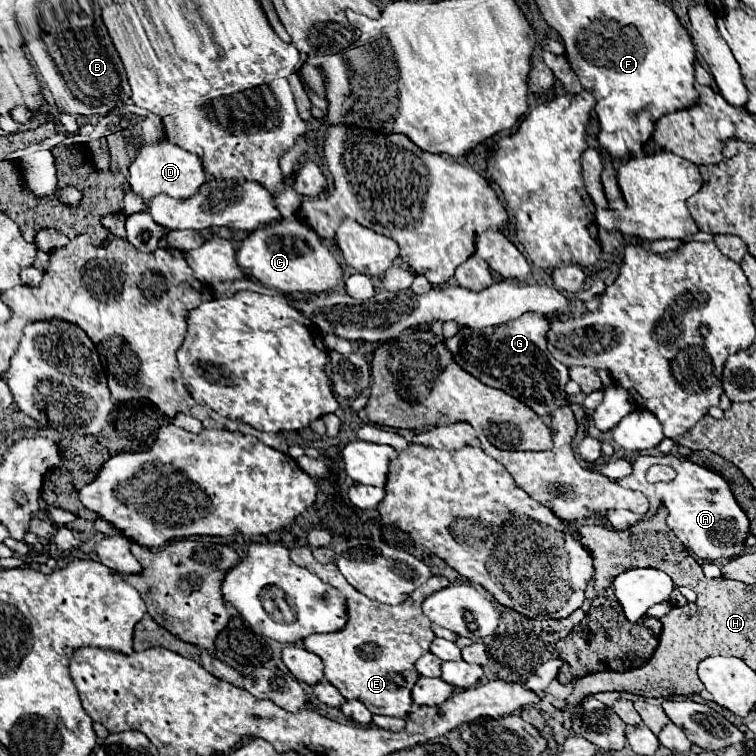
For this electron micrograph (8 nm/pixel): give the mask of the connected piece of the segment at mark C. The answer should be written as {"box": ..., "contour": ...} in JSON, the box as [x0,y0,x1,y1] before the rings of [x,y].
{"box":[237,219,343,295],"contour":[[[281,219],[251,231],[237,251],[237,263],[249,277],[263,283],[267,289],[283,293],[317,295],[343,281],[343,269],[331,249],[325,247],[319,237],[297,219]]]}

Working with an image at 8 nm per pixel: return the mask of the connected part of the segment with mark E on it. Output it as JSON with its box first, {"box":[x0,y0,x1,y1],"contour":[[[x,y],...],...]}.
{"box":[291,547,449,717],"contour":[[[297,547],[291,551],[291,561],[307,571],[315,573],[321,581],[339,589],[347,601],[347,623],[341,631],[309,635],[303,639],[307,651],[321,657],[325,665],[327,681],[339,689],[339,693],[347,701],[361,701],[375,715],[391,715],[391,717],[407,717],[413,705],[411,687],[415,685],[419,673],[415,669],[415,661],[429,651],[435,633],[431,629],[431,621],[421,611],[421,603],[435,591],[449,587],[449,579],[441,575],[433,575],[427,583],[415,589],[403,603],[391,607],[383,603],[375,603],[359,593],[355,587],[347,583],[347,579],[339,573],[337,565],[323,565],[313,559],[307,547]]]}

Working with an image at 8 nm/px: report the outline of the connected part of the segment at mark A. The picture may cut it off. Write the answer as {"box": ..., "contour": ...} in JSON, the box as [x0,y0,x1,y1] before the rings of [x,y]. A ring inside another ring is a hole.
{"box":[607,455,749,561],"contour":[[[639,455],[633,461],[633,473],[629,477],[619,479],[619,485],[629,487],[629,489],[637,489],[637,491],[645,491],[645,497],[649,499],[651,507],[645,515],[637,515],[631,511],[609,511],[607,521],[615,529],[627,529],[627,527],[635,525],[637,521],[653,517],[661,507],[665,507],[667,509],[667,527],[699,559],[707,559],[707,561],[731,559],[731,557],[743,553],[745,539],[749,535],[749,519],[747,519],[745,511],[737,505],[737,501],[729,489],[729,483],[721,475],[689,461],[687,457]],[[655,463],[673,467],[677,477],[669,483],[647,483],[645,471]],[[711,489],[717,489],[717,493],[711,495]]]}

